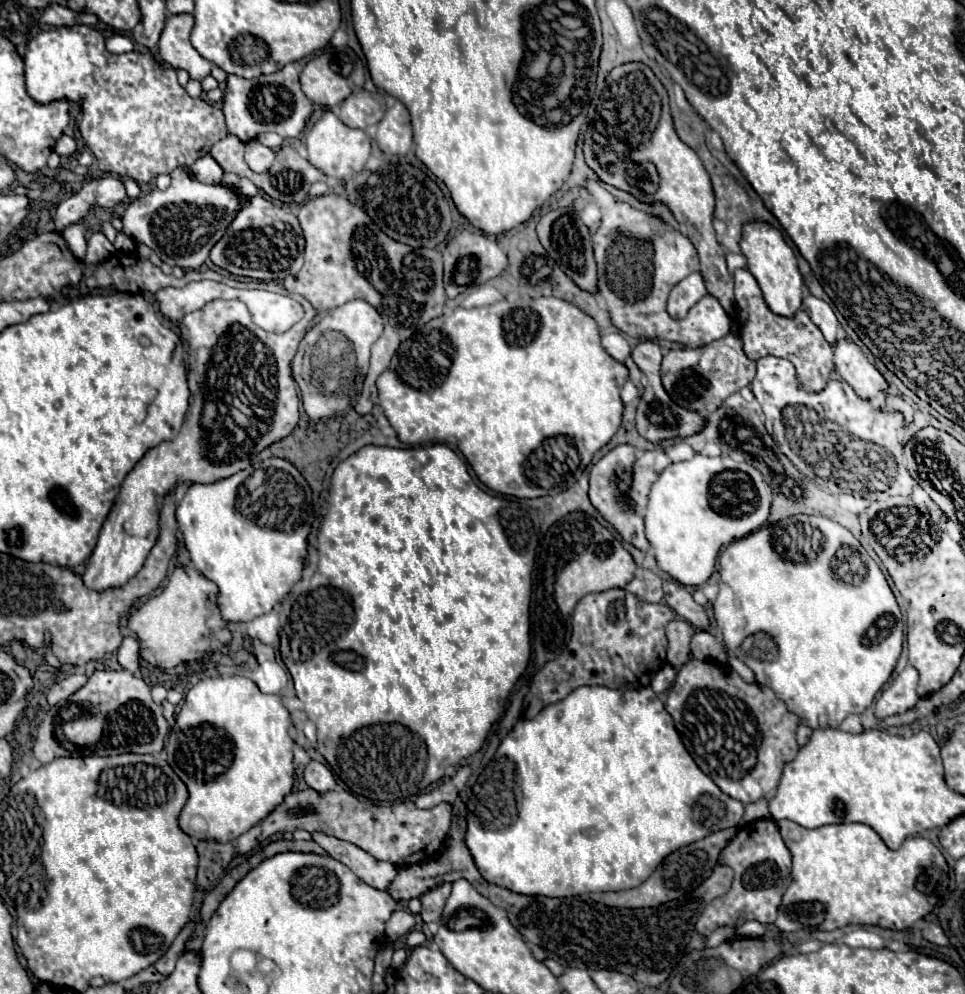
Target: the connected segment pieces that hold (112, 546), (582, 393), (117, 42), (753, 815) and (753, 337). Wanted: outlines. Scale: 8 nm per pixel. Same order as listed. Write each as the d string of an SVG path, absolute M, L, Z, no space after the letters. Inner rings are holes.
M292 295L302 307L304 317L300 323L296 323L286 333L274 335L266 333L264 329L256 327L248 315L248 309L240 301L210 301L202 309L188 313L182 321L182 327L186 335L190 337L190 349L194 351L194 363L188 373L188 387L190 387L190 407L186 413L186 419L182 423L182 429L172 441L162 441L160 445L148 449L148 453L134 465L134 469L126 475L126 479L120 485L120 493L114 501L112 511L108 513L98 545L88 561L88 567L84 571L84 583L96 591L108 589L108 587L122 587L136 571L140 571L148 551L156 543L156 527L158 527L158 509L166 493L174 491L182 481L194 481L194 483L214 483L216 479L224 479L228 475L234 475L242 469L242 461L252 459L268 445L280 441L282 437L290 435L300 419L300 399L296 393L296 381L290 373L290 361L296 355L296 349L306 333L308 323L314 319L316 309L306 301L302 295ZM256 425L256 437L250 435L248 429Z
M505 269L486 283L464 285L464 291L454 299L446 295L442 316L426 323L398 347L392 365L378 377L376 385L384 415L402 443L452 443L493 493L534 499L562 493L572 483L572 471L576 475L584 473L586 467L580 467L580 457L588 465L594 453L616 435L624 409L620 391L628 369L624 363L618 363L616 371L616 359L600 345L596 321L568 301L556 297L520 299L514 301L514 311L510 311L510 280L514 279L506 275ZM488 293L492 293L492 299L486 303ZM470 295L482 299L482 305L464 307L462 303ZM548 477L552 477L554 489L548 487Z
M116 33L114 37L110 37L106 41L106 47L110 53L128 53L128 51L132 51L132 41L128 37Z
M760 799L756 803L746 805L742 823L752 823L752 821L758 821L758 819L772 819L772 815L768 811L768 799Z
M736 269L734 271L734 283L736 283L736 303L738 303L738 317L742 323L740 337L744 341L744 353L750 359L760 359L764 355L776 355L784 357L794 363L796 367L796 379L808 393L822 391L826 383L830 381L832 373L832 347L824 339L822 331L810 321L804 309L798 309L792 317L776 315L768 309L762 291L754 279L754 275L748 269Z

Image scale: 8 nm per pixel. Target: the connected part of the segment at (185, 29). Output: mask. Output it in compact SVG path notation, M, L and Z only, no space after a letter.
M190 13L170 15L164 31L160 35L160 57L170 63L174 69L186 69L192 79L202 81L210 75L212 63L204 59L190 43L190 31L194 27L194 19Z

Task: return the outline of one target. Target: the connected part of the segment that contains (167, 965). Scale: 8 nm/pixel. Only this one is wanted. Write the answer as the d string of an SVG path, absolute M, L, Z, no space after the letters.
M190 921L190 923L178 933L178 937L176 937L174 943L172 943L172 947L154 963L154 967L156 967L162 975L170 975L170 973L174 971L174 965L176 965L178 957L184 953L184 945L186 945L186 941L192 937L194 929L196 929L196 923Z

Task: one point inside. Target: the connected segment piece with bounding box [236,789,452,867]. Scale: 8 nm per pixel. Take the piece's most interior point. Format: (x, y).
(403, 834)

